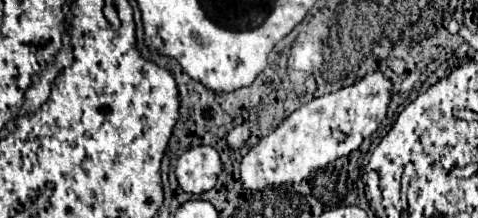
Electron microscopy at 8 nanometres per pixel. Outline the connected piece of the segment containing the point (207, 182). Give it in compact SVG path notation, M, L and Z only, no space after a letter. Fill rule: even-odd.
M205 145L185 151L177 159L177 167L175 167L179 187L185 193L193 193L193 195L209 191L217 183L219 171L221 171L221 159L217 151Z

